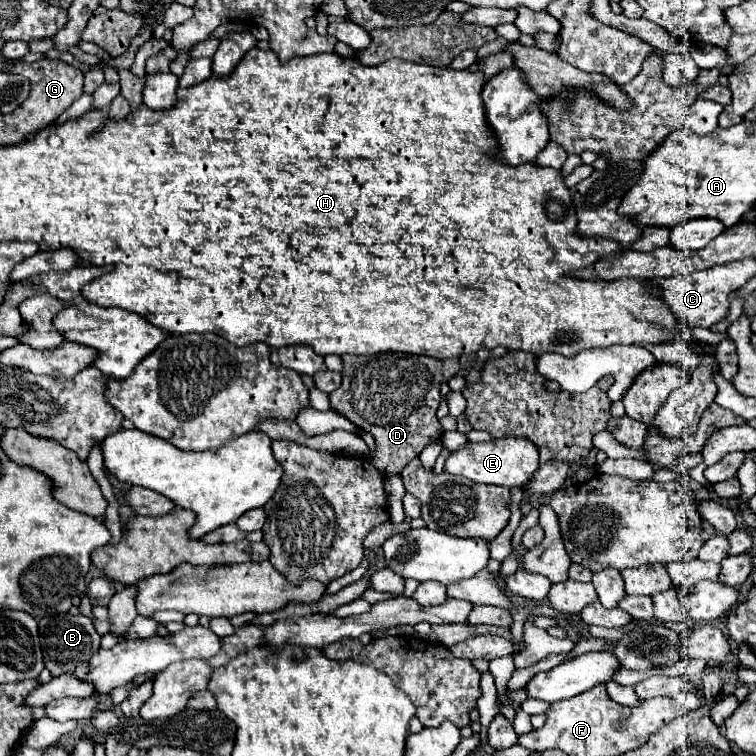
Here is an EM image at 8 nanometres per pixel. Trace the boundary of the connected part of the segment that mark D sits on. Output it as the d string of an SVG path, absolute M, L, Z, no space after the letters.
M344 354L342 360L342 386L330 394L332 410L374 436L376 450L370 452L374 468L386 476L400 474L402 466L418 458L428 444L440 440L444 432L436 418L442 402L440 384L458 374L460 362L456 358L436 360L414 354Z

